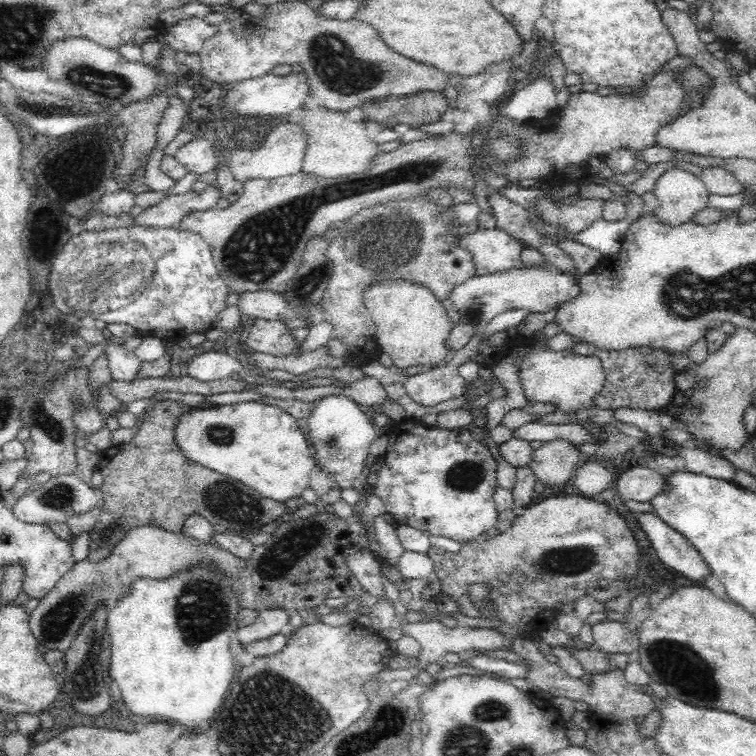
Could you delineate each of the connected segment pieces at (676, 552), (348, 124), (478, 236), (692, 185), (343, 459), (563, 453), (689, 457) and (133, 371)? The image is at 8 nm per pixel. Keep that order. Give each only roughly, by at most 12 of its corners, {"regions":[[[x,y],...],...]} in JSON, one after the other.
{"regions":[[[654,513],[636,518],[662,564],[692,580],[710,574],[701,553]],[[307,104],[305,173],[350,176],[382,153],[365,123]],[[478,229],[460,245],[474,253],[475,276],[522,268],[520,242]],[[677,167],[652,191],[656,221],[681,225],[708,204],[700,177]],[[346,396],[316,400],[308,436],[318,467],[353,488],[377,437]],[[550,440],[528,468],[553,487],[571,480],[583,460],[572,442]],[[682,446],[686,472],[733,482],[737,468],[710,450]],[[122,344],[104,348],[112,378],[132,382],[141,360]]]}

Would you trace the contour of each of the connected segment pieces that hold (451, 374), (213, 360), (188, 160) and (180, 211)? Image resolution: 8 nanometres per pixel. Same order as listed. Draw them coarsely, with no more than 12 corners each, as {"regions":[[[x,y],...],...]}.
{"regions":[[[480,334],[446,365],[403,384],[416,404],[434,406],[468,394],[458,367],[478,352]],[[206,351],[188,359],[188,374],[200,382],[248,376],[240,357]],[[196,138],[174,157],[188,173],[206,174],[218,164],[213,144]],[[220,189],[167,196],[133,222],[148,228],[179,228],[190,211],[216,206]]]}

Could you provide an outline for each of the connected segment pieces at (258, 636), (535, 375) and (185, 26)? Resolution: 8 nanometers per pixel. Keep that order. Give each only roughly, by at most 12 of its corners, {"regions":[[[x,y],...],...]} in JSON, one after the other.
{"regions":[[[284,609],[259,612],[254,623],[234,634],[242,646],[286,632]],[[538,332],[518,378],[527,402],[564,414],[595,406],[597,356],[550,351]],[[202,18],[168,27],[163,36],[176,53],[199,54],[216,27]]]}

